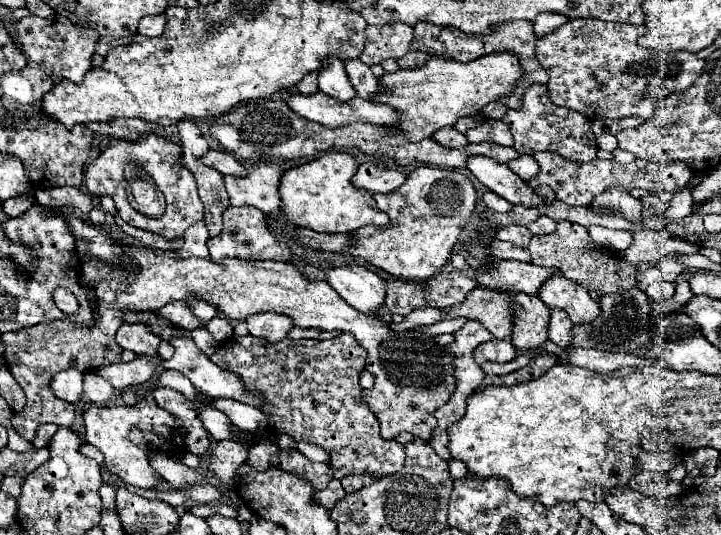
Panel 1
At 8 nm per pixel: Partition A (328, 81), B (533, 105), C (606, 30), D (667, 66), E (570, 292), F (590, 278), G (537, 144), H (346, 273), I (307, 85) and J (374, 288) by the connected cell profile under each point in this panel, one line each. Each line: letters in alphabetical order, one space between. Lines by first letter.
A
B G
C D
E
F
H J
I

